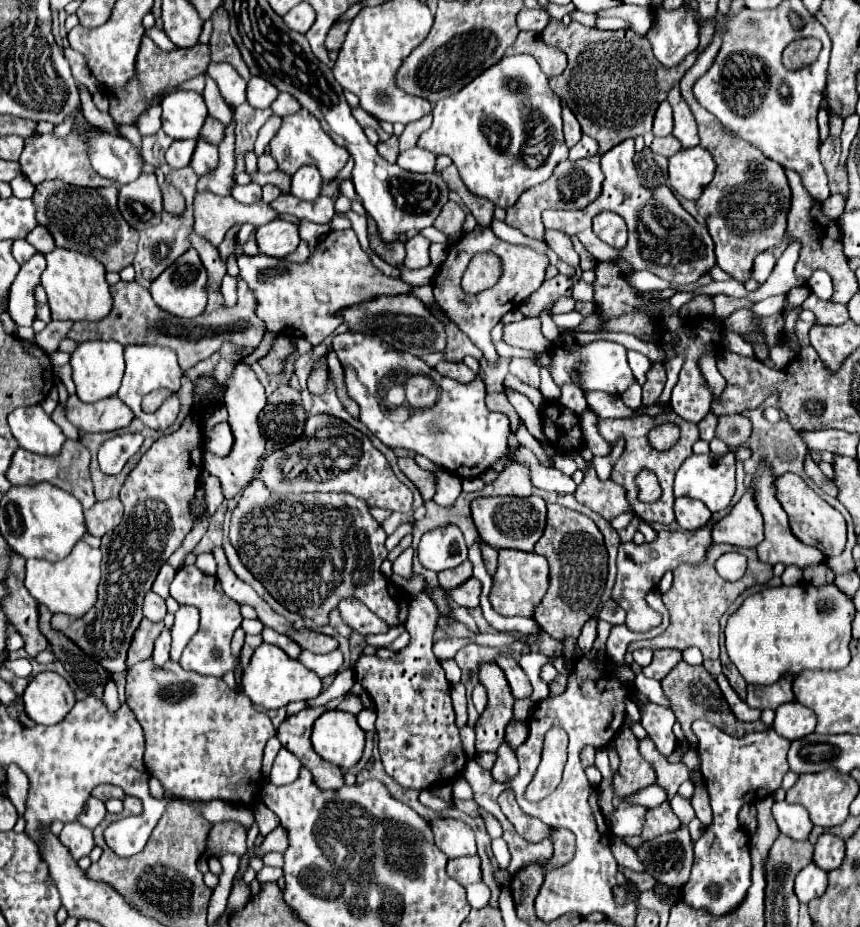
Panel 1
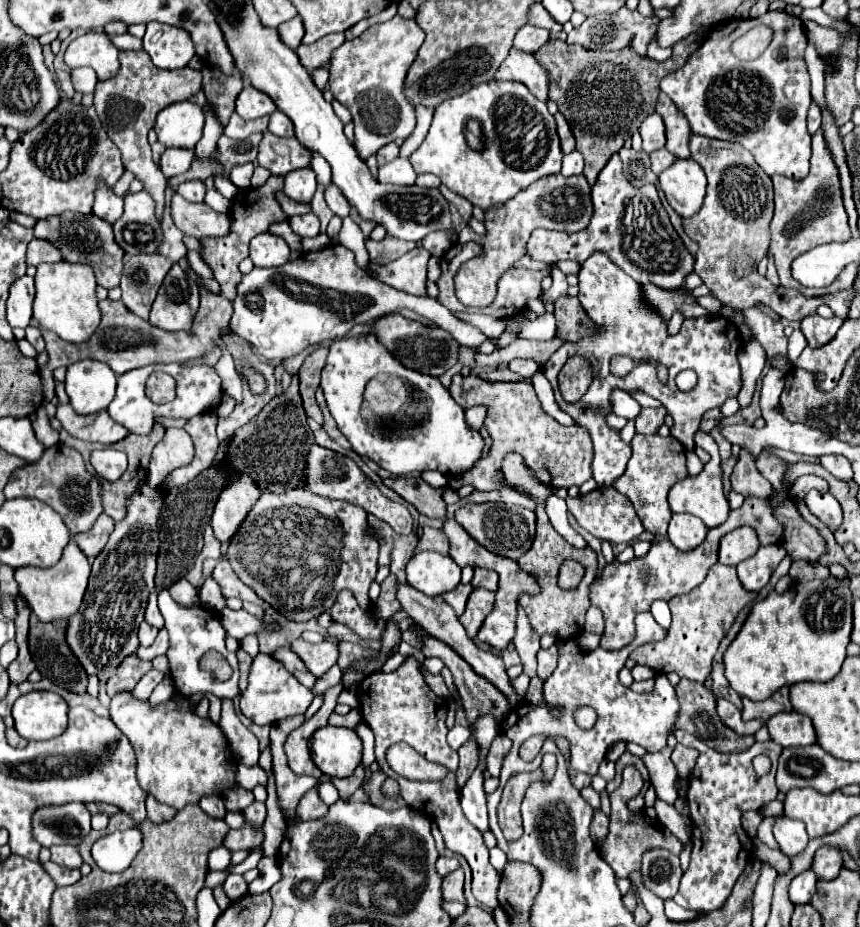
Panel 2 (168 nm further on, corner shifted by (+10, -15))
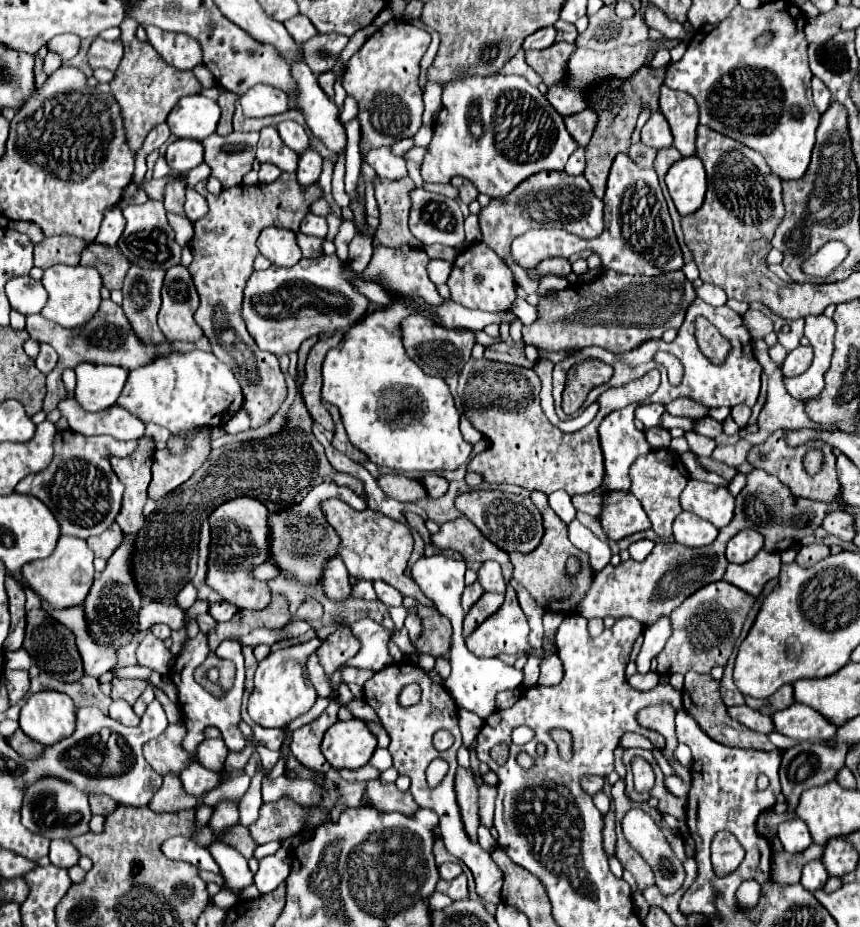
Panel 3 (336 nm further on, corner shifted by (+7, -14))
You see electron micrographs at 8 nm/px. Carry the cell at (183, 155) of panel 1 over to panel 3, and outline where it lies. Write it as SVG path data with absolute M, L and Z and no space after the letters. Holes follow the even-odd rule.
M175 140L167 146L165 158L173 172L185 174L203 162L203 146L201 146L201 142Z

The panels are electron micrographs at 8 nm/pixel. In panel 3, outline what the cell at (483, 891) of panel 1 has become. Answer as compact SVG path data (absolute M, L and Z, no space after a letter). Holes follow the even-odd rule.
M433 892L431 898L429 898L429 908L431 910L441 910L441 908L447 908L451 904L453 904L453 900L449 896L443 896L441 892Z

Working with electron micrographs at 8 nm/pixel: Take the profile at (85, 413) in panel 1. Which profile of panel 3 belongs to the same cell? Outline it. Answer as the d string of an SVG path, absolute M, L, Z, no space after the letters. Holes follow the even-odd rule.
M65 398L61 404L61 416L67 418L71 430L85 436L109 434L115 440L137 440L145 434L145 424L119 406L111 406L103 412L85 412L75 398Z

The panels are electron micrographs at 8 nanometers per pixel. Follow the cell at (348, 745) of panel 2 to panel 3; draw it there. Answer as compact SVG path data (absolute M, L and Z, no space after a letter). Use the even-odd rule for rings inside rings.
M353 718L349 722L335 722L323 736L321 752L331 768L357 770L365 766L377 746L369 728Z

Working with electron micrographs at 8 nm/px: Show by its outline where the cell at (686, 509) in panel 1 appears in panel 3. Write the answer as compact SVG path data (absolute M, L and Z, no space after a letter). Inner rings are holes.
M681 512L673 522L675 540L689 548L701 548L701 546L711 544L717 538L717 532L719 530L711 522L691 512Z

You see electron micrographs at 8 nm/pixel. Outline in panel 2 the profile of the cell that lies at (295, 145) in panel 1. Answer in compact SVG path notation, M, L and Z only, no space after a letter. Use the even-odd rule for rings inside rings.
M266 131L260 141L258 163L266 167L272 175L286 175L294 169L308 167L310 151L302 147L296 139L282 139Z

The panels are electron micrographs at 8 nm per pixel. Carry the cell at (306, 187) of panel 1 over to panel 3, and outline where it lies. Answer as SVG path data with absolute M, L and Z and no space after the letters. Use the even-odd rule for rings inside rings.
M311 148L311 150L305 150L301 156L299 156L299 168L297 168L297 182L307 188L311 184L315 184L319 180L319 174L321 174L321 156Z

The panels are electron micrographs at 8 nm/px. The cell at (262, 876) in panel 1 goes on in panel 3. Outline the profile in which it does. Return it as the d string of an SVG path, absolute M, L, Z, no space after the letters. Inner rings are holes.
M279 848L275 854L259 860L259 872L255 874L255 886L261 894L269 894L281 882L287 880L291 872L291 858L285 848Z

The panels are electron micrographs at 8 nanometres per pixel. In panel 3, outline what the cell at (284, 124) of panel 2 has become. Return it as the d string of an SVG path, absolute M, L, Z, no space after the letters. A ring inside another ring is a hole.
M283 120L283 122L279 122L277 130L281 134L281 140L291 150L295 150L297 154L301 154L301 152L305 152L305 150L311 148L311 140L309 140L305 128L301 124L297 124L295 120Z

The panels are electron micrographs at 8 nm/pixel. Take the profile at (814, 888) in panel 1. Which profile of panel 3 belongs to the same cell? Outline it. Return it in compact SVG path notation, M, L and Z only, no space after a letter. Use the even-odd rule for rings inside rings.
M813 860L813 862L805 864L805 868L803 868L801 886L803 886L805 890L809 890L809 892L815 892L815 890L819 890L819 888L825 886L827 878L829 878L829 876L827 876L827 870L825 870L825 866L821 864L821 860Z

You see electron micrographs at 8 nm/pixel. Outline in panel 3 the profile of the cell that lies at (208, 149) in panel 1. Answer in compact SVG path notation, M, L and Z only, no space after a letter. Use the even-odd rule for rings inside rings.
M193 188L187 190L187 202L185 202L185 214L191 222L203 218L203 214L207 214L207 200Z

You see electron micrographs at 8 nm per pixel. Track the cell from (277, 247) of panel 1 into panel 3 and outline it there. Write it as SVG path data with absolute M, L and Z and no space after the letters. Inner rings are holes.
M265 228L257 240L257 248L275 266L293 266L301 260L295 232L285 228Z

